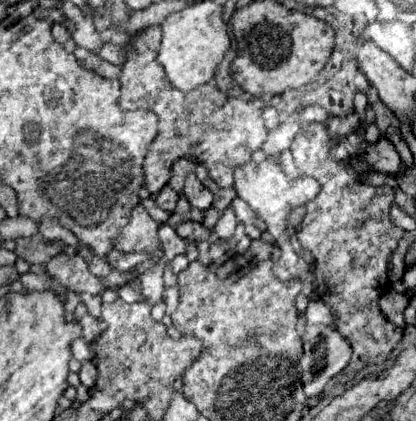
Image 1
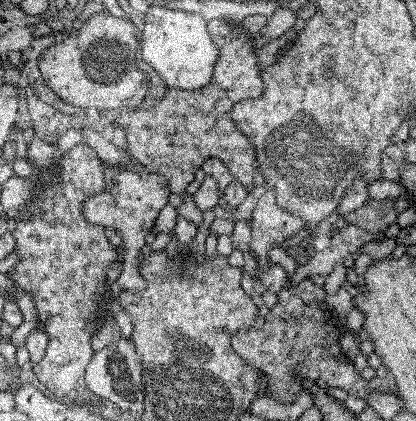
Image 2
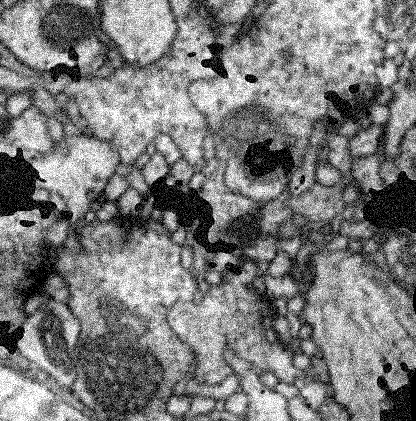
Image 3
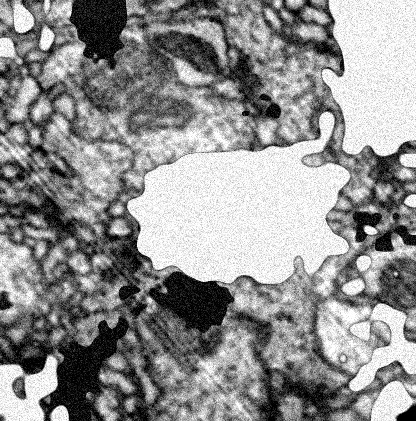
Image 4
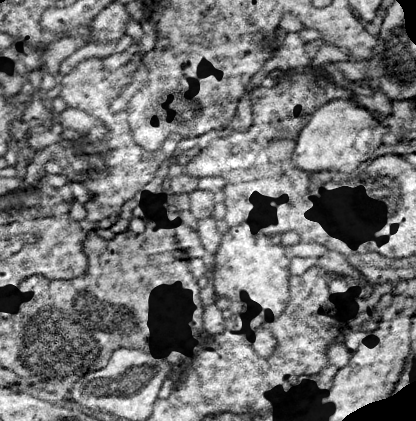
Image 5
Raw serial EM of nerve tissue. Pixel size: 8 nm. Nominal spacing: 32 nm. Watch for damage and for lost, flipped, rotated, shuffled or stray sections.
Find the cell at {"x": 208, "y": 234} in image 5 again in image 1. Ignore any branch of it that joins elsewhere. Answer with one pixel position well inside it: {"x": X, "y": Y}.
{"x": 245, "y": 216}

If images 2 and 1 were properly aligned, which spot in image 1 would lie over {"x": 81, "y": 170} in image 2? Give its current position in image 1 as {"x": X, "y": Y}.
{"x": 315, "y": 146}

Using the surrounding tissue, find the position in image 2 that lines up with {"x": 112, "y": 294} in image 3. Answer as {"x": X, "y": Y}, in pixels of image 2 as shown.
{"x": 174, "y": 324}

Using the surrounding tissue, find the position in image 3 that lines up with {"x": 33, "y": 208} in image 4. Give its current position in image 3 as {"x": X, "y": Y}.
{"x": 276, "y": 338}

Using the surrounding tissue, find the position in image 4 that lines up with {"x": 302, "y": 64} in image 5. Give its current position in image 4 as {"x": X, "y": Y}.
{"x": 304, "y": 399}

